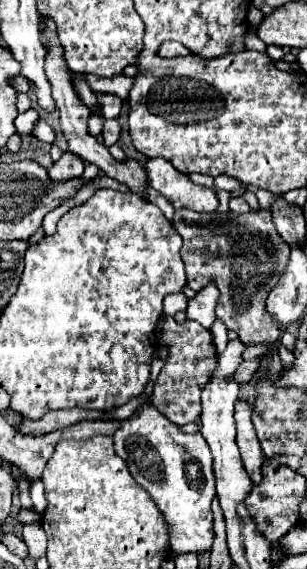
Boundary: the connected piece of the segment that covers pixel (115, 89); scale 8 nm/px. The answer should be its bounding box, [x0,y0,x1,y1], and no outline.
[77,73,133,99]

